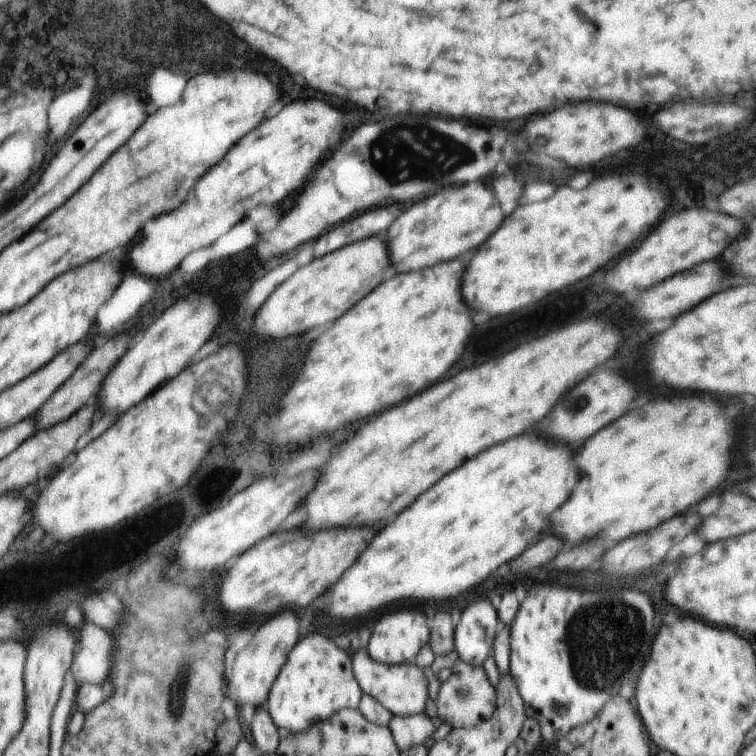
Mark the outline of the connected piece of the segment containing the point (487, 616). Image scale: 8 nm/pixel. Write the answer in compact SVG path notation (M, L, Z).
M476 600L464 608L453 632L458 658L472 666L482 666L493 652L499 616L490 600Z

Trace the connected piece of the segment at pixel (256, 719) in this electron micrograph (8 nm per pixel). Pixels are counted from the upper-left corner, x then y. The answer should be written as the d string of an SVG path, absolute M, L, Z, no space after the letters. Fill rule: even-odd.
M260 705L255 708L250 726L254 737L255 749L260 752L260 755L275 754L282 738L282 733L272 721L266 706Z

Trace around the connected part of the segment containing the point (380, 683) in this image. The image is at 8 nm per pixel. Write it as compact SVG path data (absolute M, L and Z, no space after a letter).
M356 649L351 655L352 671L363 694L376 698L393 716L414 716L425 712L429 682L423 670L412 663L381 663L374 660L366 649Z

